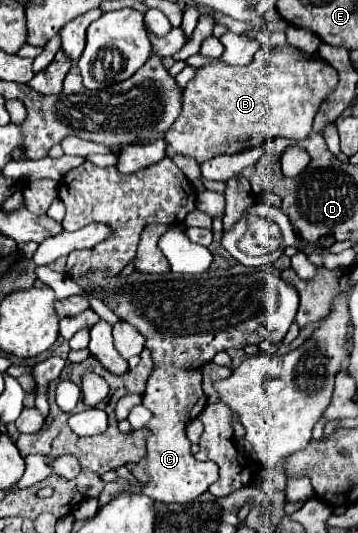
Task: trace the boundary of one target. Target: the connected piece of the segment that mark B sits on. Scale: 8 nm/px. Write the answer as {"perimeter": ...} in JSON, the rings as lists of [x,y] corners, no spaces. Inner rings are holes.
{"perimeter":[[[292,45],[268,51],[258,49],[252,63],[244,67],[230,67],[226,63],[200,67],[194,79],[184,87],[182,115],[164,137],[168,143],[166,153],[196,190],[203,192],[205,187],[199,165],[204,161],[264,145],[274,137],[286,137],[292,141],[306,139],[312,131],[312,119],[318,105],[336,83],[338,73],[332,65],[317,55],[305,57],[304,51]],[[206,91],[212,93],[206,95]]]}

